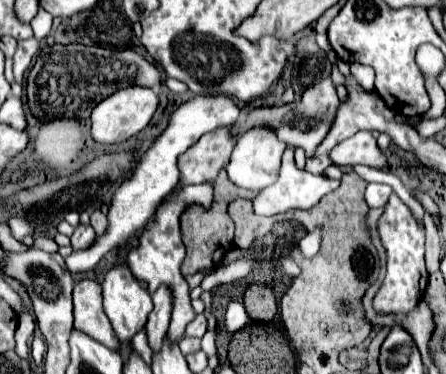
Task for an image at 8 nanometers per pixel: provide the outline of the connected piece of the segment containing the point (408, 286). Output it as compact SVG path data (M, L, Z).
M393 194L385 206L385 214L379 220L379 234L387 248L387 276L385 284L377 292L373 306L379 312L409 312L421 300L427 288L425 270L425 226L413 216L411 208Z

